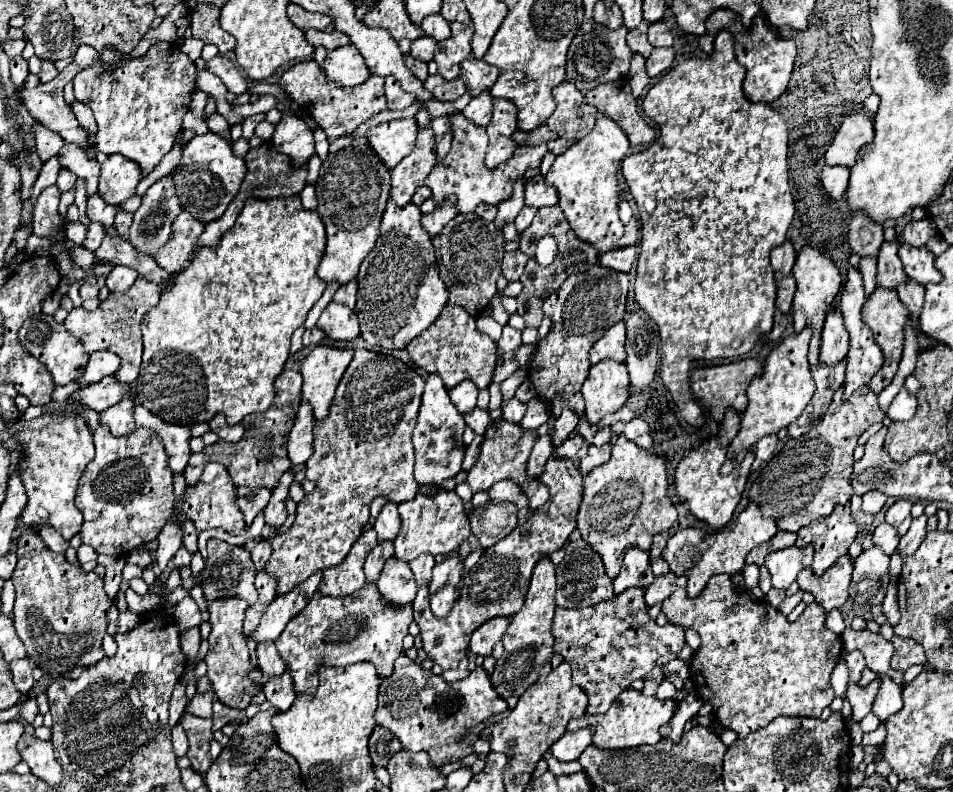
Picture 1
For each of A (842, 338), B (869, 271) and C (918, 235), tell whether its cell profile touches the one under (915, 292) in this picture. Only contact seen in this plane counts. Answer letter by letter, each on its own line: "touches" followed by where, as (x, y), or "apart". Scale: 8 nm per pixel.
A: apart
B: apart
C: apart

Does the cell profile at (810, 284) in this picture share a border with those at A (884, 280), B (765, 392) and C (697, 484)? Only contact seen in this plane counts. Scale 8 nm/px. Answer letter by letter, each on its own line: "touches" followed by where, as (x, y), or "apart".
A: apart
B: touches (808, 344)
C: apart

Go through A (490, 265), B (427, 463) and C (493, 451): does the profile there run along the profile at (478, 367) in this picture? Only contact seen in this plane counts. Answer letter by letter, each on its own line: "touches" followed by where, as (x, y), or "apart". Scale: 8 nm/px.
A: touches (463, 308)
B: touches (440, 379)
C: apart

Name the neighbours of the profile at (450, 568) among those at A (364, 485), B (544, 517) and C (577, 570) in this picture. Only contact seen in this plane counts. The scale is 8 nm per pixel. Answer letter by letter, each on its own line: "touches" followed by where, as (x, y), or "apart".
A: apart
B: touches (430, 579)
C: apart

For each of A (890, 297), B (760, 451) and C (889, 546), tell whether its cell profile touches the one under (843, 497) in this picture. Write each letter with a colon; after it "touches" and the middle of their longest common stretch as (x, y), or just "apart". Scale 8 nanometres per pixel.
A: touches (872, 390)
B: touches (768, 460)
C: apart

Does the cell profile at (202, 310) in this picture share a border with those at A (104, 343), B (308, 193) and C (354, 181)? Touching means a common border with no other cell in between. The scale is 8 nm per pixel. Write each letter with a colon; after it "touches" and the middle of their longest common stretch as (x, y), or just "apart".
A: touches (141, 330)
B: touches (303, 205)
C: touches (324, 248)

